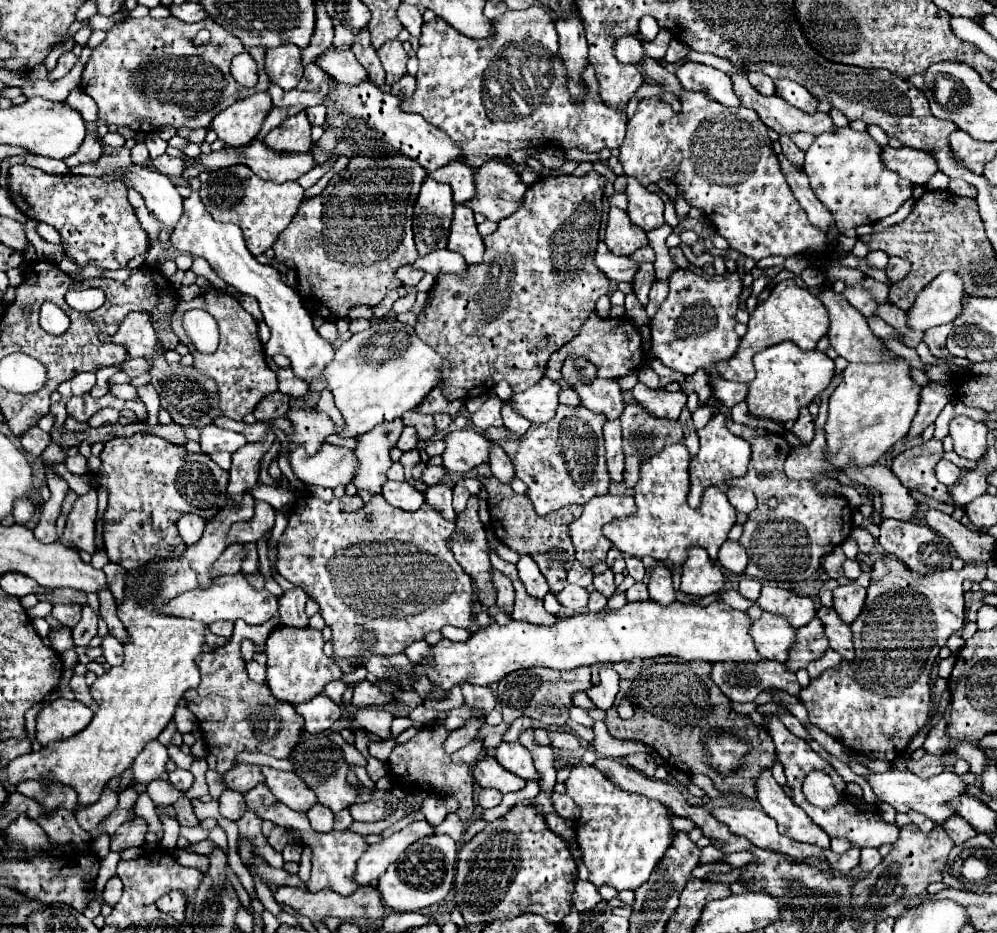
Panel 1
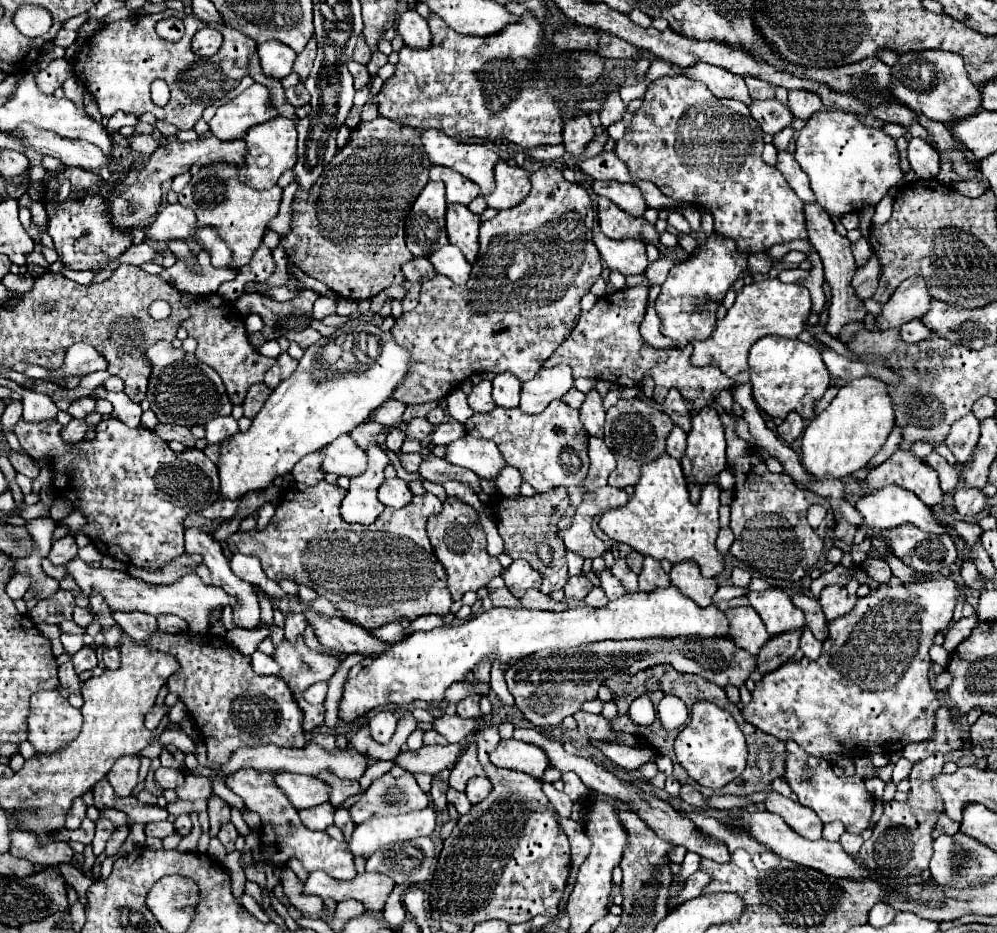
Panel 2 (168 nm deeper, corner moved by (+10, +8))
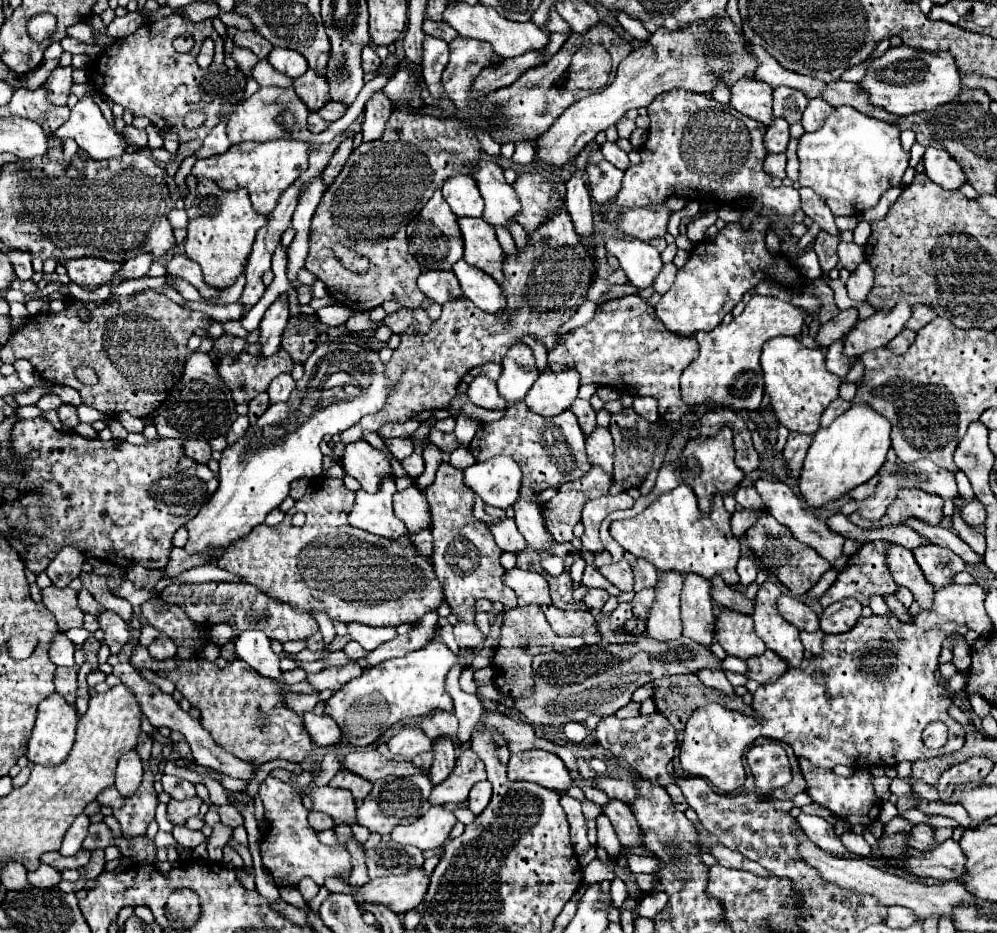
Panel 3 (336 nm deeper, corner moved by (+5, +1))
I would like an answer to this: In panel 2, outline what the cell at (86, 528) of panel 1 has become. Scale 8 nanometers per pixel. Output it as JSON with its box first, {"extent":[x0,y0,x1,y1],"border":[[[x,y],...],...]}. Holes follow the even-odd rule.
{"extent":[48,535,78,565],"border":[[[66,535],[52,545],[52,549],[48,553],[48,559],[50,559],[52,565],[64,565],[64,563],[68,563],[76,557],[76,551],[78,551],[78,547],[76,547],[74,537]]]}

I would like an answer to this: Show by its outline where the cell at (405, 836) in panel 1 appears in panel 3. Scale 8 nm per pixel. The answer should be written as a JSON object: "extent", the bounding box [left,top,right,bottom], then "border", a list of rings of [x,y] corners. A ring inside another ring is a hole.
{"extent":[391,806,457,850],"border":[[[431,806],[429,812],[417,822],[395,826],[391,838],[397,838],[399,844],[413,844],[419,850],[431,850],[441,846],[449,838],[455,822],[457,818],[449,810],[445,810],[443,806]]]}

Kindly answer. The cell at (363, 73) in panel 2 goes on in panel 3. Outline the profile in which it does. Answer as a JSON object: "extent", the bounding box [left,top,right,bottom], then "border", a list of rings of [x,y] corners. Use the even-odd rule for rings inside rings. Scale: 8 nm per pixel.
{"extent":[363,92,393,140],"border":[[[375,92],[371,100],[365,104],[365,120],[363,120],[363,140],[377,140],[383,134],[385,122],[393,112],[391,102],[383,92]]]}

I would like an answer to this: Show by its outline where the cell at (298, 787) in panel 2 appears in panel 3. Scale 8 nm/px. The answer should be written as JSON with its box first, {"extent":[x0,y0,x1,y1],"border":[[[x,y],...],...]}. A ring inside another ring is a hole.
{"extent":[307,786,355,824],"border":[[[311,786],[307,796],[311,798],[311,812],[325,812],[335,818],[335,824],[355,822],[355,802],[349,790],[339,790],[331,786]]]}

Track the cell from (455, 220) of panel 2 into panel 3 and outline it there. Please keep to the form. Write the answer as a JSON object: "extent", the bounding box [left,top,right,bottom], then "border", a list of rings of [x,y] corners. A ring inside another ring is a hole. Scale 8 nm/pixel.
{"extent":[459,218,503,284],"border":[[[459,218],[461,236],[465,242],[465,262],[483,270],[499,284],[503,282],[503,250],[497,242],[495,230],[491,224],[483,222],[483,218]]]}

